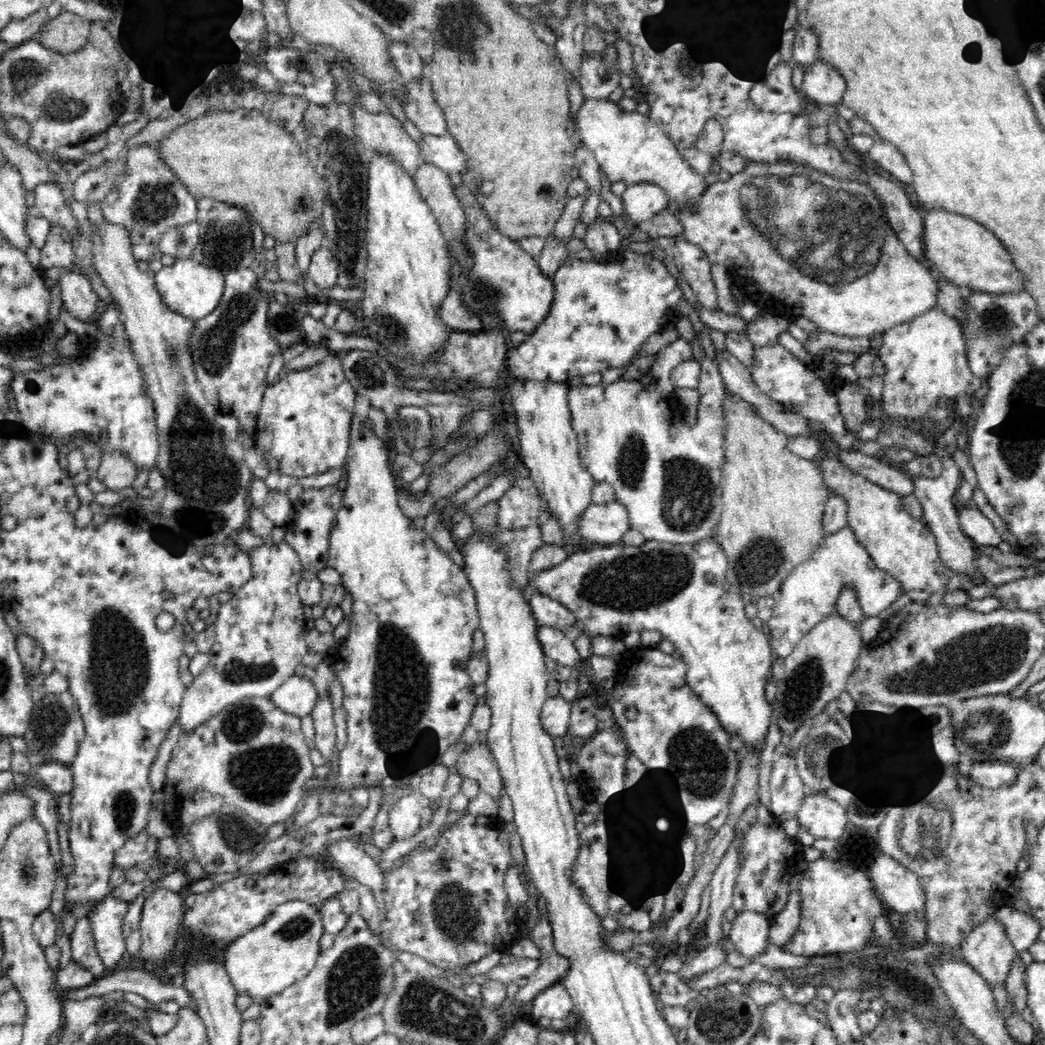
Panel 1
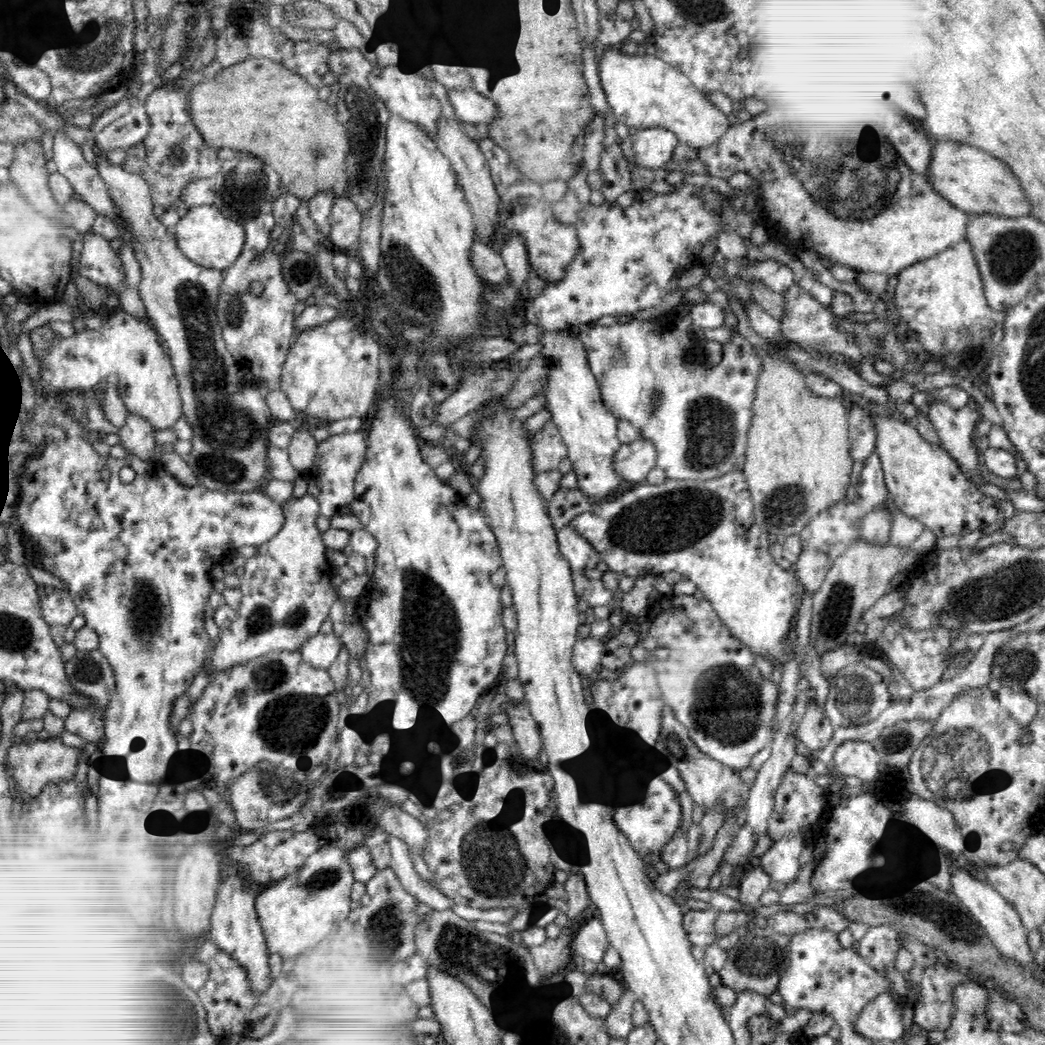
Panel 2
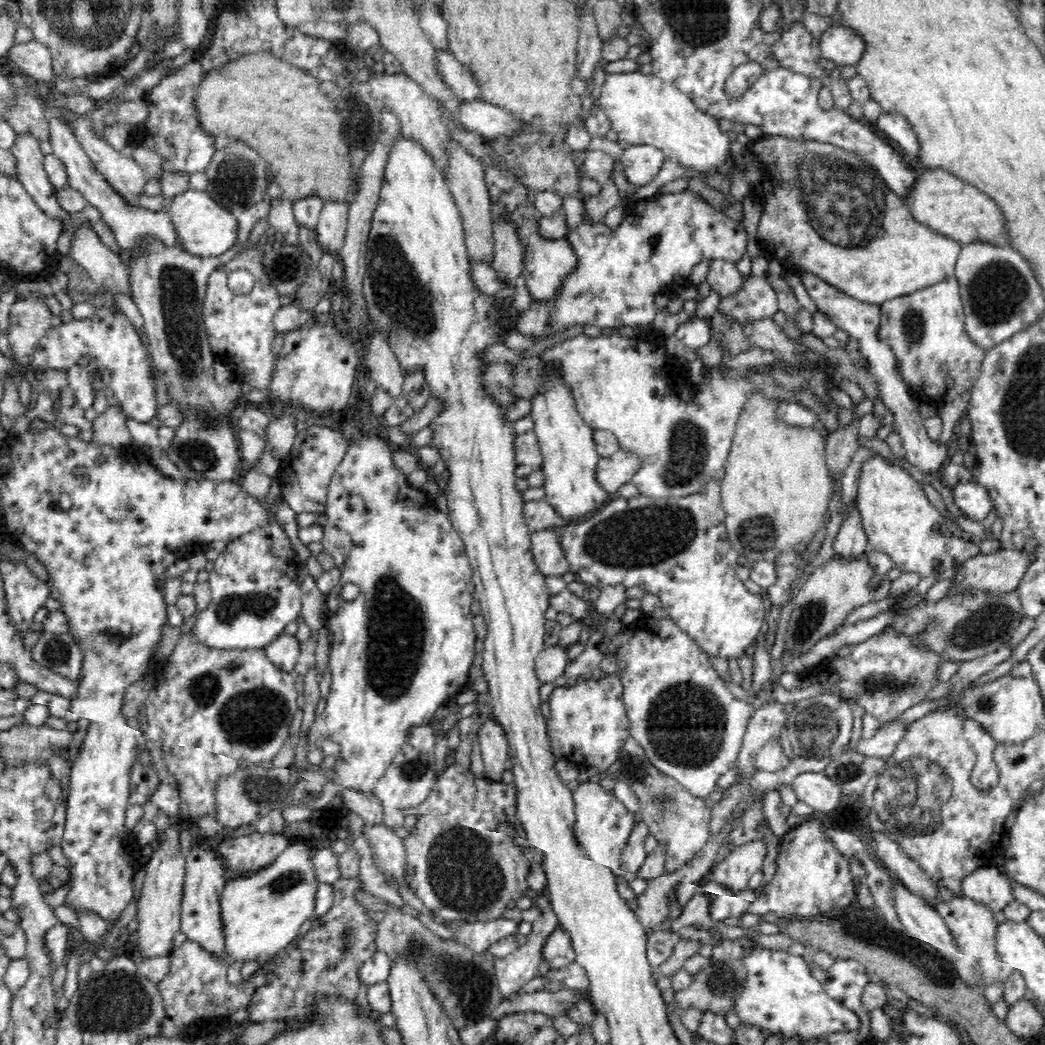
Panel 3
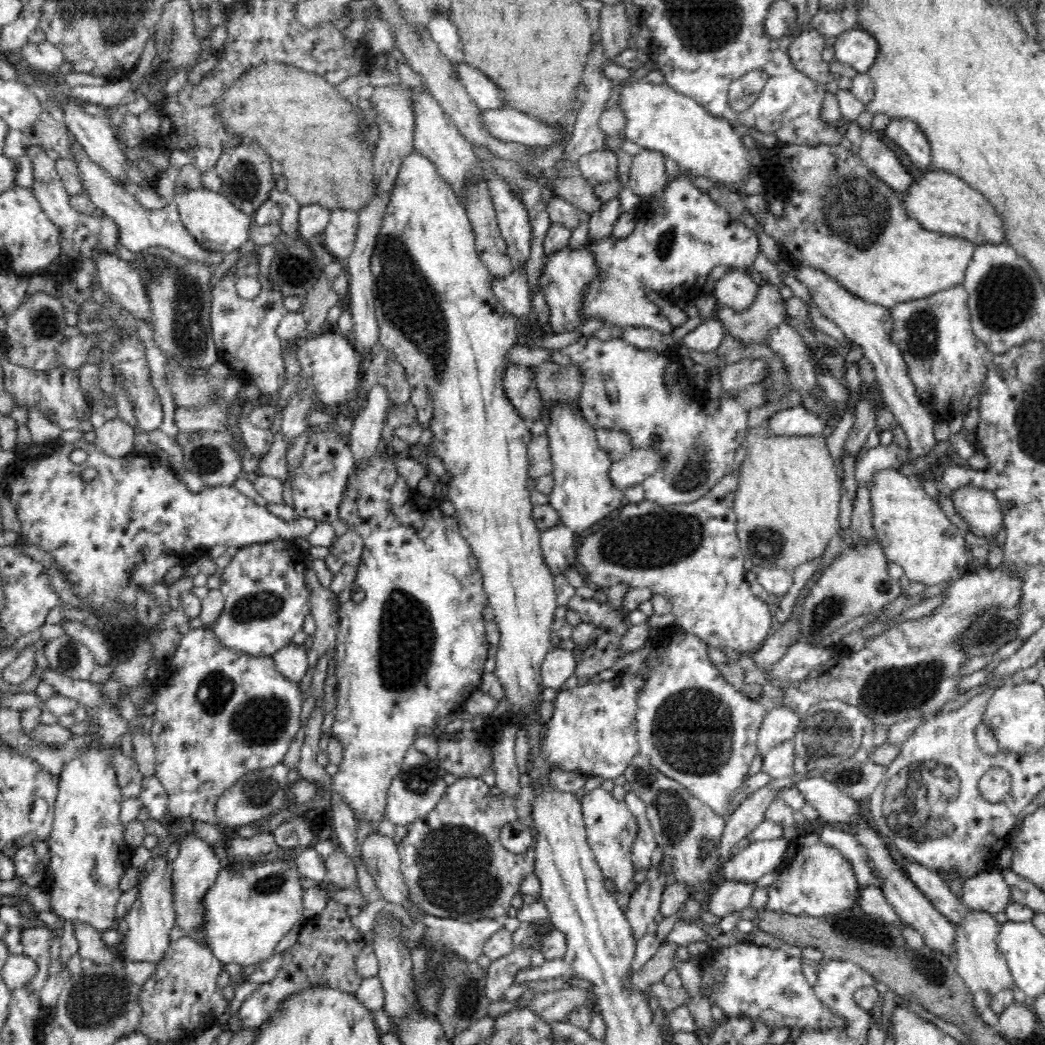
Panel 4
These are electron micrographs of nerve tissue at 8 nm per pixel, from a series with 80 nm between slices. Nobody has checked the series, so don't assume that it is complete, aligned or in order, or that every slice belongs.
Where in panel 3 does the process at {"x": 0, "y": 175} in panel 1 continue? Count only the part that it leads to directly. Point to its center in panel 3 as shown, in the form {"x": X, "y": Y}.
{"x": 31, "y": 172}

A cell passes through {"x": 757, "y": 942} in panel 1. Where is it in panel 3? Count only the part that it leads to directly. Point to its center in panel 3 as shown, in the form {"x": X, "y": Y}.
{"x": 735, "y": 868}

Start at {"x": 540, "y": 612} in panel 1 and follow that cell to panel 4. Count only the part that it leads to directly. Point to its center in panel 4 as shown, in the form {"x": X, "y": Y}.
{"x": 558, "y": 545}

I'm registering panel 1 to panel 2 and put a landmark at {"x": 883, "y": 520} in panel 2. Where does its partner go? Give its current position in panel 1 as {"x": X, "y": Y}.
{"x": 858, "y": 587}

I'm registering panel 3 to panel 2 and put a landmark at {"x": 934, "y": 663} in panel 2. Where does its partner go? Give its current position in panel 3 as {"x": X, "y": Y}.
{"x": 897, "y": 693}

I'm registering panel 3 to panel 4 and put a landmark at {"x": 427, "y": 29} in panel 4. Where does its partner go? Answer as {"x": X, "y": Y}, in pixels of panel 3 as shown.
{"x": 418, "y": 27}

